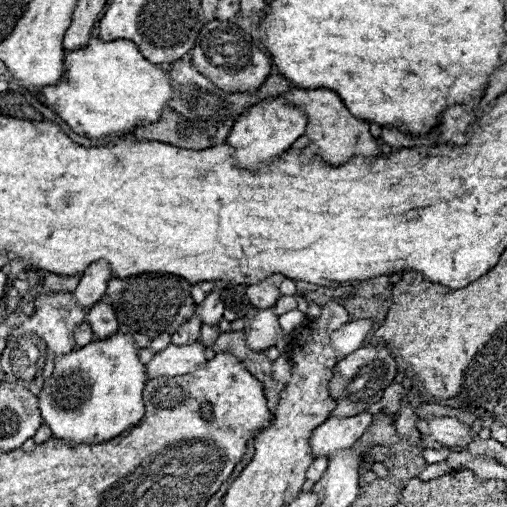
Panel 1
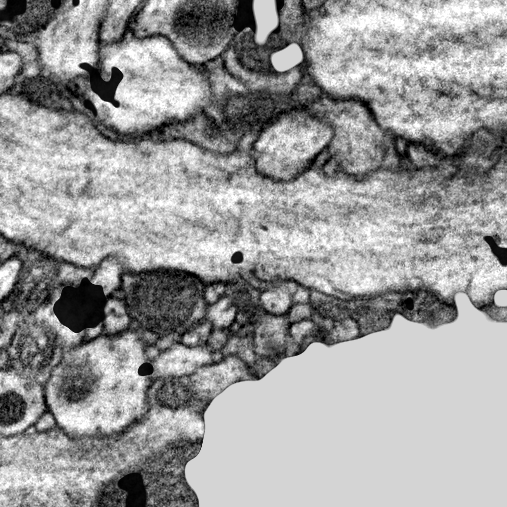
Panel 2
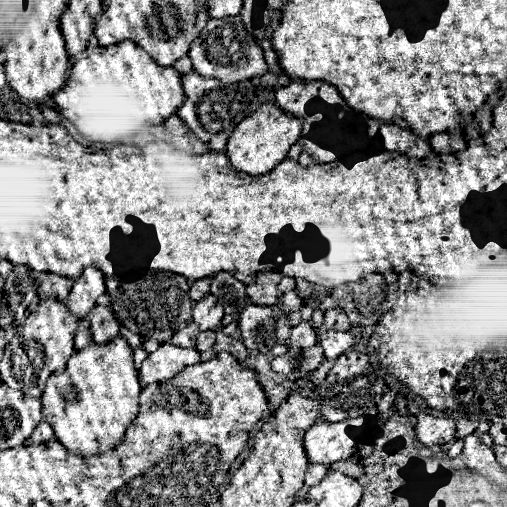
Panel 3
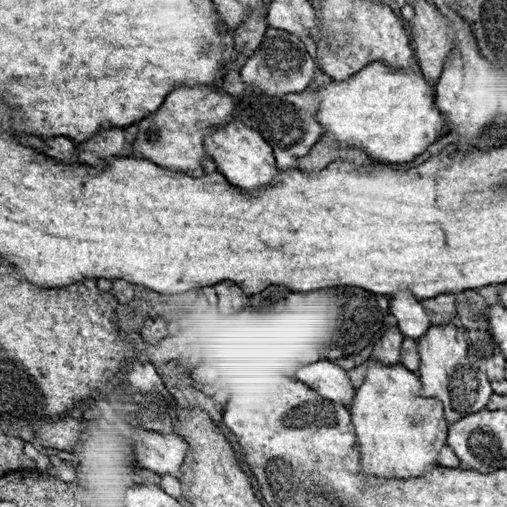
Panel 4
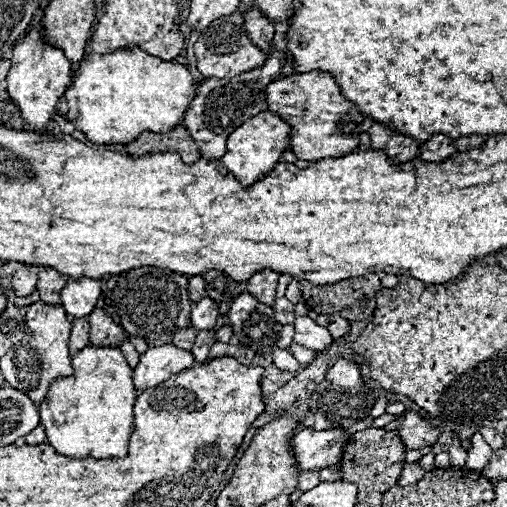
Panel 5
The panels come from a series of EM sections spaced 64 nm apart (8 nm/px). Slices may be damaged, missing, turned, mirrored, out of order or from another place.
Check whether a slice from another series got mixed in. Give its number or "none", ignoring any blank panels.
none

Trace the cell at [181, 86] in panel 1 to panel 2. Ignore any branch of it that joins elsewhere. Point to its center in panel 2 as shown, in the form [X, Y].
[242, 113]

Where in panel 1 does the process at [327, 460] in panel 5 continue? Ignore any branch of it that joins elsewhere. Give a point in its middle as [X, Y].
[336, 433]

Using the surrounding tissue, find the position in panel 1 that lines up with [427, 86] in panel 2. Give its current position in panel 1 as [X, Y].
[395, 67]

